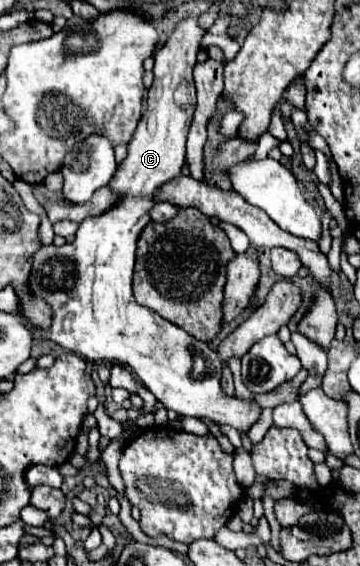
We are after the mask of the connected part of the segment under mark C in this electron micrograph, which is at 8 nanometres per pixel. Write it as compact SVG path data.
M198 16L184 18L178 22L178 26L174 28L166 44L156 52L154 82L148 90L148 108L144 116L140 118L138 128L128 144L128 156L118 164L118 170L108 184L108 188L112 190L118 202L114 202L114 206L108 208L104 214L86 218L84 222L80 222L72 244L64 244L62 248L56 248L54 244L42 246L34 254L30 288L36 296L44 298L52 306L52 328L50 332L46 332L46 338L82 356L87 362L88 376L91 376L96 360L126 364L142 380L142 384L156 396L156 400L164 404L166 410L174 410L178 416L196 416L196 418L214 420L216 424L230 424L236 430L246 432L258 420L262 410L254 400L248 404L236 396L226 396L222 392L220 388L222 364L216 352L206 342L194 338L180 326L174 326L172 322L164 320L156 312L140 306L132 294L136 240L140 238L140 232L144 230L144 226L152 222L150 210L152 206L158 204L156 192L166 182L182 174L182 166L186 160L186 134L196 110L196 90L192 80L192 68L196 64L196 56L198 56L204 34L206 30L198 24Z

